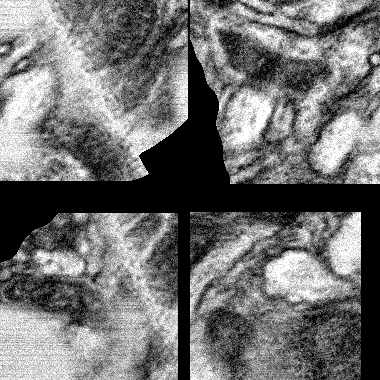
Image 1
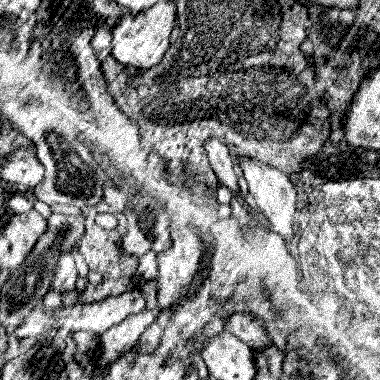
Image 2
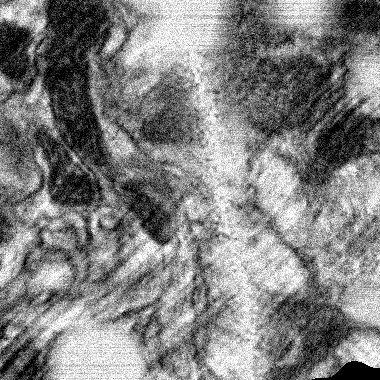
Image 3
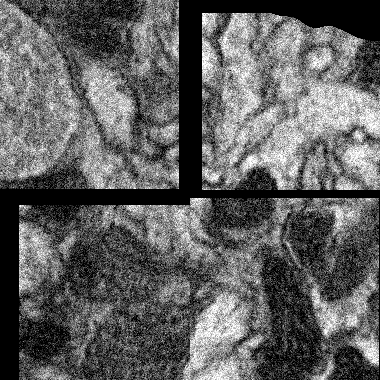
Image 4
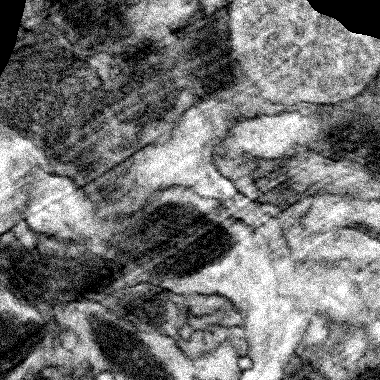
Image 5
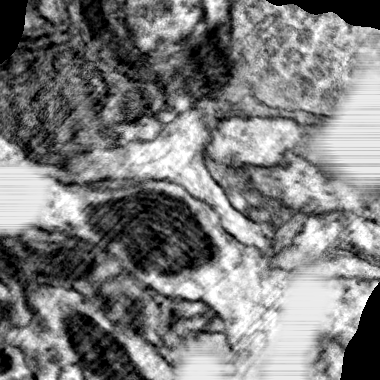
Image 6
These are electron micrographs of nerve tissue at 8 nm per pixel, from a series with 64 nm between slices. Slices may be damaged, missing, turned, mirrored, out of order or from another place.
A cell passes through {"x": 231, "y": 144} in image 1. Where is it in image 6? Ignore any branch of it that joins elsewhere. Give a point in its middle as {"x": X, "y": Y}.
{"x": 317, "y": 239}

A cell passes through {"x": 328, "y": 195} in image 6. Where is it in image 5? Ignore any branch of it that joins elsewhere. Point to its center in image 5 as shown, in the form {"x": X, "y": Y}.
{"x": 347, "y": 177}

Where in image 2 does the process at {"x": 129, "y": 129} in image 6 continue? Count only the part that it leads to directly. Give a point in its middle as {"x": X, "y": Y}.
{"x": 221, "y": 161}

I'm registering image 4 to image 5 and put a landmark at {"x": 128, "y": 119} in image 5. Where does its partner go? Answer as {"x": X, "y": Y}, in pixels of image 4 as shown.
{"x": 151, "y": 280}

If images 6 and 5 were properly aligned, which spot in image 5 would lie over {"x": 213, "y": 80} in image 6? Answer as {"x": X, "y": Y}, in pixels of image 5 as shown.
{"x": 217, "y": 79}

